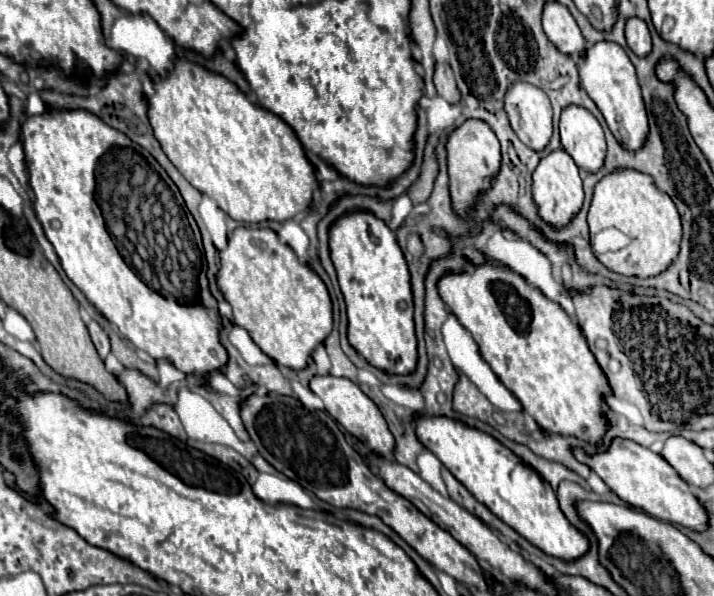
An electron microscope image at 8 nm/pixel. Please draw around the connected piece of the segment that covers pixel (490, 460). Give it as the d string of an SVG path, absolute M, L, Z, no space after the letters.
M418 416L414 428L422 446L436 454L478 502L486 504L502 522L512 526L542 552L562 556L562 560L574 560L574 556L582 556L582 552L588 550L588 540L560 512L552 486L510 452L510 448L494 440L490 434L448 416Z

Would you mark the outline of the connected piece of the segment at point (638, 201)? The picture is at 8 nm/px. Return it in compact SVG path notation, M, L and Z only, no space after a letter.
M618 168L612 174L606 174L594 186L592 204L588 210L588 226L590 236L598 234L604 228L618 228L626 236L630 236L630 244L624 250L598 254L598 260L614 272L634 274L640 278L648 278L666 270L676 258L682 238L680 216L672 198L656 188L650 174L632 168Z

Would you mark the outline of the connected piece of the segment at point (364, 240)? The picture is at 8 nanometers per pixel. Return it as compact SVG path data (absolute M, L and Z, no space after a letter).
M368 210L346 212L328 230L330 256L348 312L348 342L376 368L408 374L416 364L412 290L404 254L394 232Z

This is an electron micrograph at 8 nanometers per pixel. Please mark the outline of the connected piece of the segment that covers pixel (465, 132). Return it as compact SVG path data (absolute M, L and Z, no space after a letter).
M468 118L462 126L450 132L446 140L448 152L448 174L450 174L450 192L454 200L454 210L460 216L466 216L472 210L474 196L486 188L500 168L500 144L492 128L484 120Z

